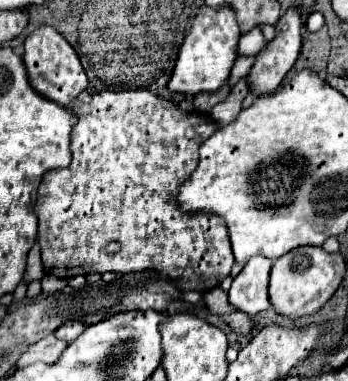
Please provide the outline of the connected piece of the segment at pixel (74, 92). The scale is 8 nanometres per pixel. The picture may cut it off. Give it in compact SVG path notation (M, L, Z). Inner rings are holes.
M41 25L25 39L25 53L23 61L29 73L29 81L43 97L61 103L63 107L71 107L73 99L87 87L89 79L79 61L79 55L71 47L71 43L59 35L59 31L51 25Z

